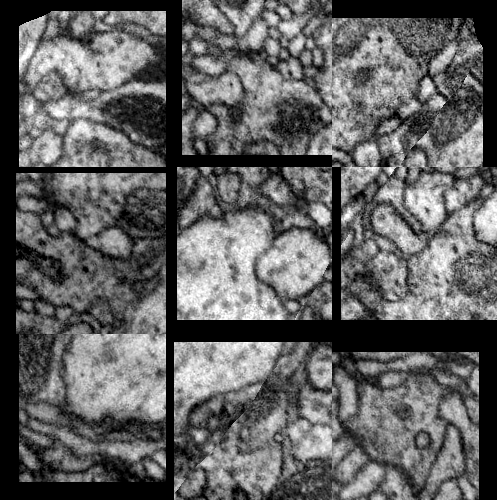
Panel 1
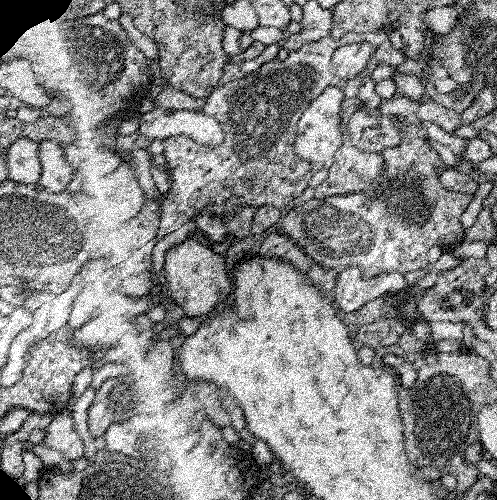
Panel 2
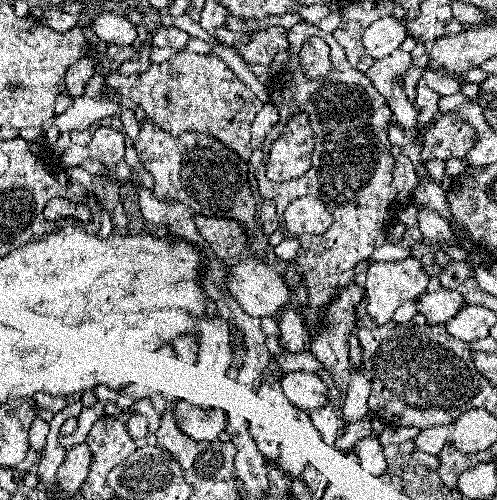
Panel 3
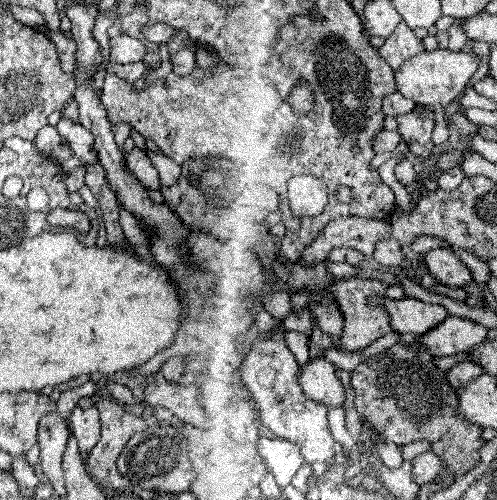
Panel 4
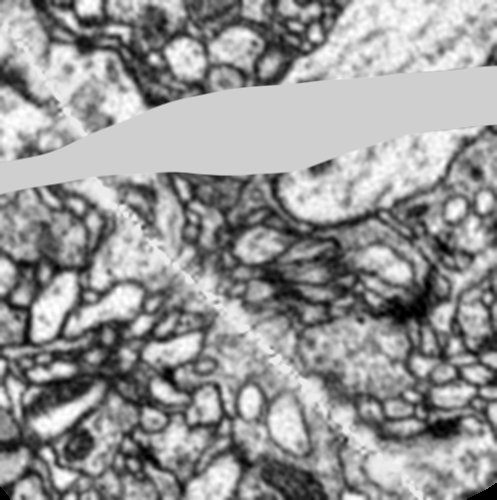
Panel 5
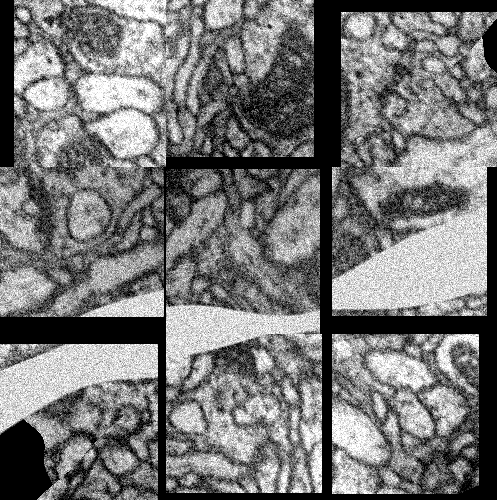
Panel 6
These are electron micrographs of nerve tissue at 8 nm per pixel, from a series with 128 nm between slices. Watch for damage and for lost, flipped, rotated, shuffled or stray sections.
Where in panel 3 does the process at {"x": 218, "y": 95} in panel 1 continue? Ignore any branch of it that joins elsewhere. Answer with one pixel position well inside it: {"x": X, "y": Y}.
{"x": 290, "y": 156}

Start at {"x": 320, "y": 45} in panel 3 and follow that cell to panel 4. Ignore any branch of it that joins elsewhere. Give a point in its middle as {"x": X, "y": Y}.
{"x": 300, "y": 1}

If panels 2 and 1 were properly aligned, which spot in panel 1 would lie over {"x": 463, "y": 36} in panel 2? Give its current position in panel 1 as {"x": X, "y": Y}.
{"x": 112, "y": 20}

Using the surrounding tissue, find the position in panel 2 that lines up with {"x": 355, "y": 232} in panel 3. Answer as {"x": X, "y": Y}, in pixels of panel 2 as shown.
{"x": 208, "y": 162}

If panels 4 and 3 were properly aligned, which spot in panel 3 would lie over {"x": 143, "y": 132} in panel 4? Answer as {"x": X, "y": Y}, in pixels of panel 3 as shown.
{"x": 147, "y": 124}

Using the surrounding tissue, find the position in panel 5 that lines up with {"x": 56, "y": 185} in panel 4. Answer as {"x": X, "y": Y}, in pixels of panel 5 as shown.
{"x": 449, "y": 234}

